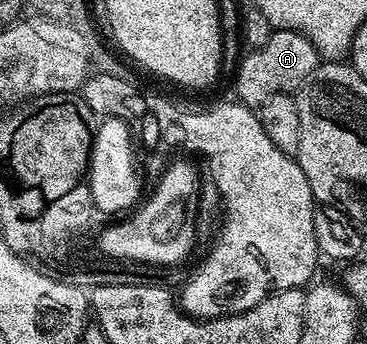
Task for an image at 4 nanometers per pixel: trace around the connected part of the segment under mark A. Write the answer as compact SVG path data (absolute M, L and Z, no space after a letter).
M277 28L266 39L262 47L245 52L234 74L236 80L235 96L249 107L259 107L263 101L276 93L292 93L308 80L310 71L321 64L322 58L317 53L314 43L306 39L304 33L293 29Z

